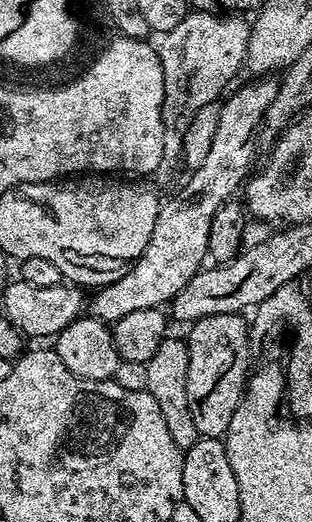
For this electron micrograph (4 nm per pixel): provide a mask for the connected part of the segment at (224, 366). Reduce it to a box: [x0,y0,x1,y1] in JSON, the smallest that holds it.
[186,313,250,439]

